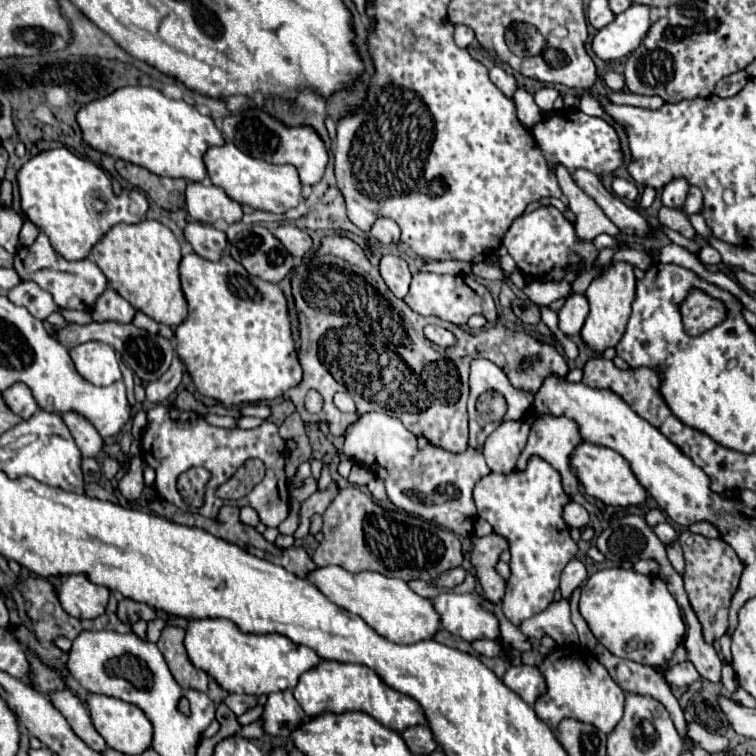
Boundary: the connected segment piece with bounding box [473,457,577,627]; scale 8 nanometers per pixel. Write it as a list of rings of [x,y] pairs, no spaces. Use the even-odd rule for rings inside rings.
[[[531,457],[523,473],[509,475],[491,473],[483,477],[473,491],[477,517],[487,519],[493,531],[503,535],[511,547],[511,577],[507,593],[501,599],[503,615],[519,627],[521,621],[547,609],[559,587],[563,567],[577,555],[577,543],[569,537],[569,527],[563,523],[563,505],[569,495],[561,487],[561,475],[539,457]]]

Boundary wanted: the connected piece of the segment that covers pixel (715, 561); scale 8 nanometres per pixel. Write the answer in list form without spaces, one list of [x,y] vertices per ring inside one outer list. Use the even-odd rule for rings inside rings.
[[[683,531],[679,535],[679,545],[683,547],[683,557],[685,557],[685,573],[683,573],[685,591],[689,595],[689,603],[693,605],[693,611],[697,613],[697,619],[701,621],[703,637],[707,643],[719,641],[721,635],[725,635],[727,631],[729,601],[737,591],[743,563],[733,551],[733,547],[723,539],[707,539],[703,535]]]

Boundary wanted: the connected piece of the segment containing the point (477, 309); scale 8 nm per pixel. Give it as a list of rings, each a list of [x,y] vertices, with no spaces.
[[[415,273],[411,281],[411,289],[405,297],[405,303],[417,311],[419,315],[435,315],[443,321],[451,321],[455,325],[465,325],[471,315],[483,315],[489,323],[495,323],[497,307],[491,293],[471,279],[469,275],[437,275],[437,273]]]

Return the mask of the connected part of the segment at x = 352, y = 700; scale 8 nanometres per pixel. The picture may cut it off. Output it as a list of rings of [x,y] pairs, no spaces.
[[[321,661],[317,667],[313,667],[311,671],[301,675],[301,681],[293,689],[293,693],[295,693],[295,699],[299,701],[299,705],[303,707],[305,715],[309,715],[309,717],[315,717],[323,711],[333,711],[333,713],[365,711],[371,717],[375,717],[381,725],[385,725],[397,733],[401,733],[407,727],[427,723],[423,709],[415,699],[387,687],[377,677],[377,673],[365,665]]]

